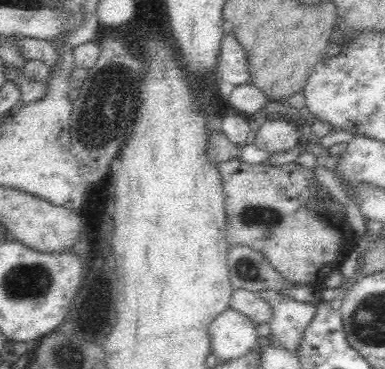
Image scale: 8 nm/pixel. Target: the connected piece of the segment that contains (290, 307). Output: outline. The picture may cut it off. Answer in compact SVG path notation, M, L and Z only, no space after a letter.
M275 290L256 293L258 298L265 300L272 307L269 324L275 342L296 353L302 340L302 332L312 320L318 302L298 302L288 296L282 296Z

